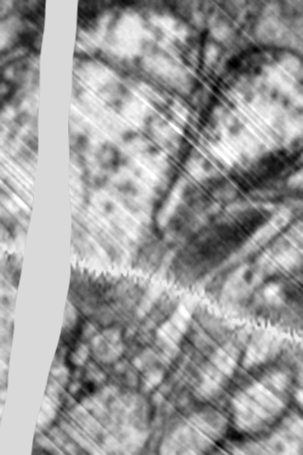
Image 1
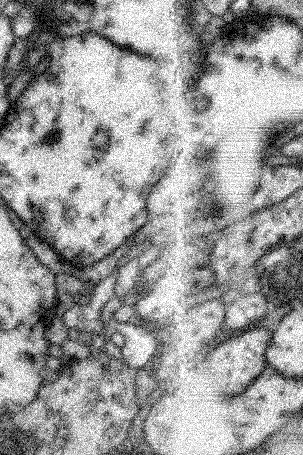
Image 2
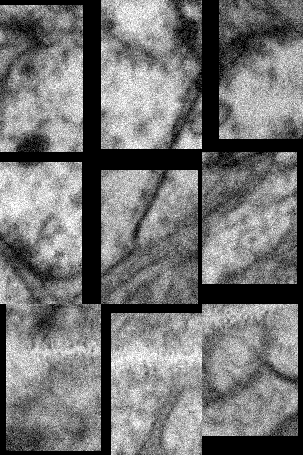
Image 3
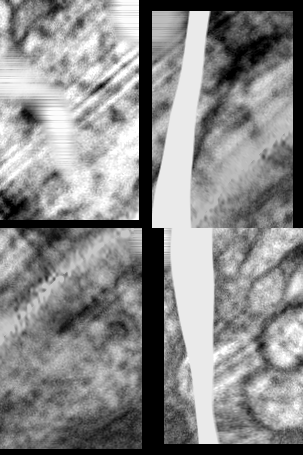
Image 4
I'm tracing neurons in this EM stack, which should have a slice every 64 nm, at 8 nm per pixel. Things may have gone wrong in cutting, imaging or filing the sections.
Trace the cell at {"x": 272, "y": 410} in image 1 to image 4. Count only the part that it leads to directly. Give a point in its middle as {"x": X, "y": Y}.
{"x": 289, "y": 336}

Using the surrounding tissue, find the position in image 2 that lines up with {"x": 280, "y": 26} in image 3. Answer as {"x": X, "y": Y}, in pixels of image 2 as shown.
{"x": 265, "y": 13}

